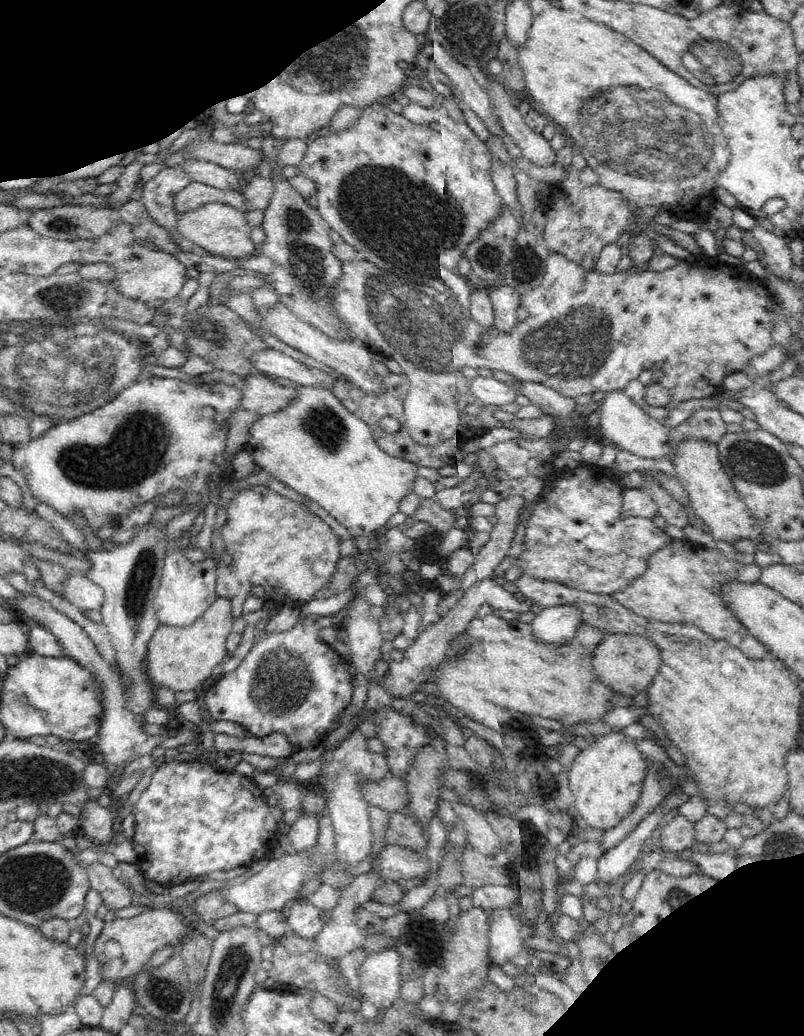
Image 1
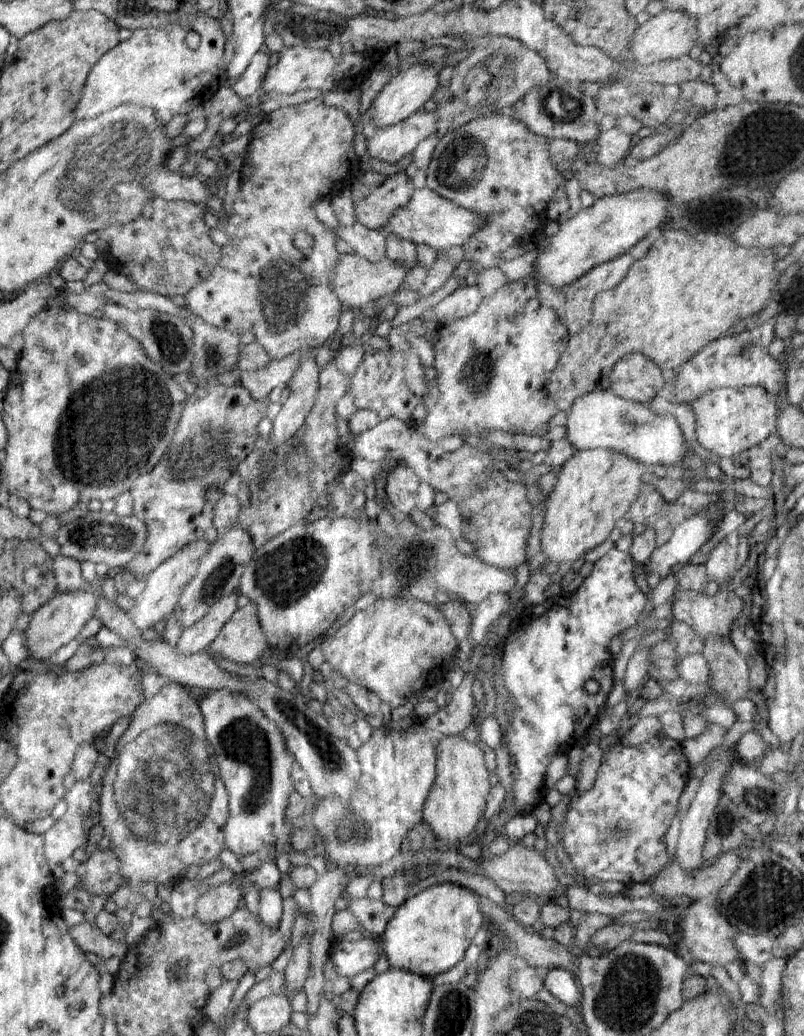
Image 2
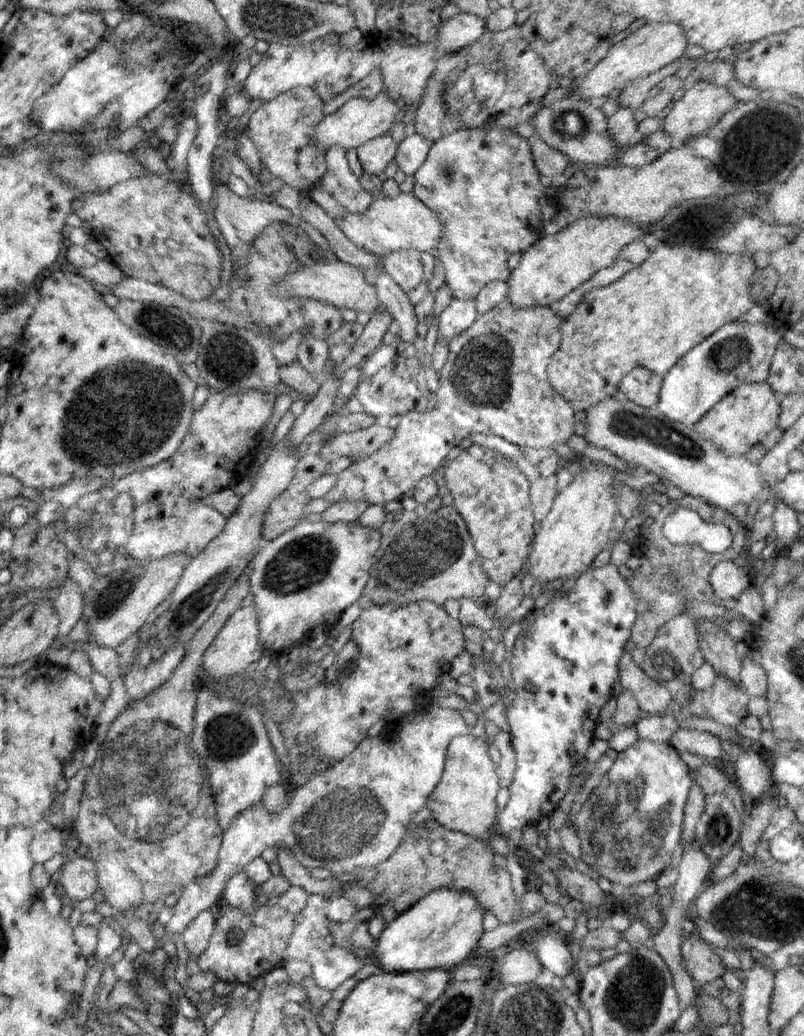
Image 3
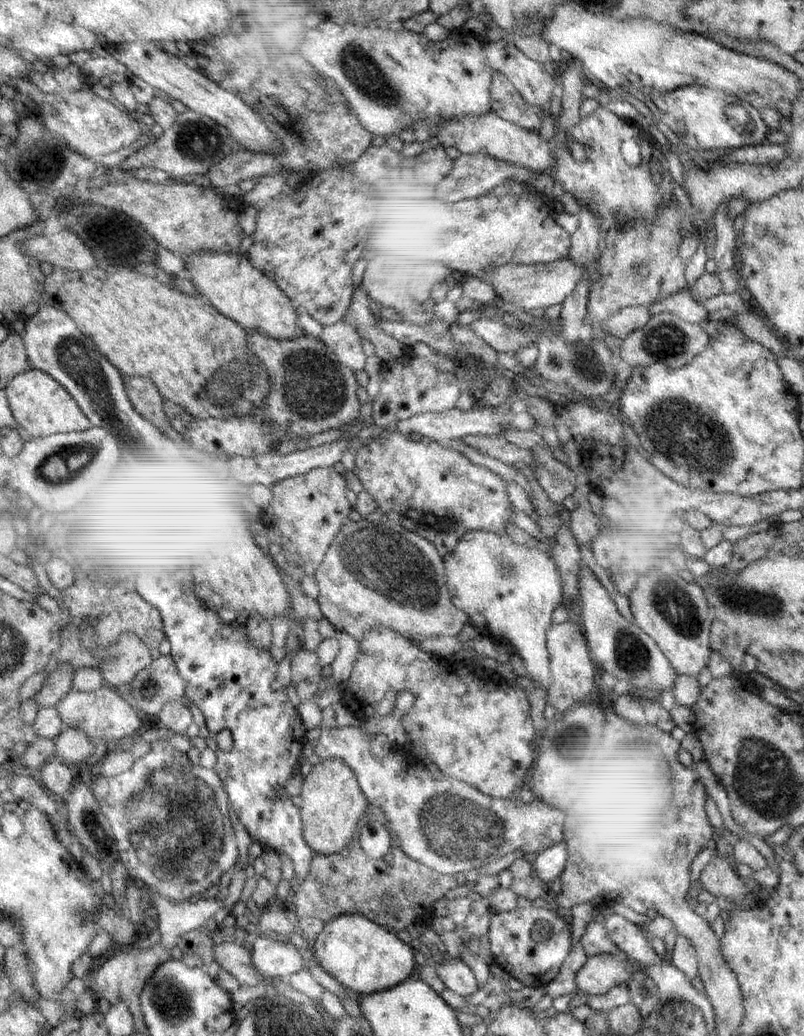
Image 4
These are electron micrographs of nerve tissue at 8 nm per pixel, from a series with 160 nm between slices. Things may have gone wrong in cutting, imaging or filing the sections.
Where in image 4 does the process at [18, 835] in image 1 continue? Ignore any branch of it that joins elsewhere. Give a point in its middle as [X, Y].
[268, 959]

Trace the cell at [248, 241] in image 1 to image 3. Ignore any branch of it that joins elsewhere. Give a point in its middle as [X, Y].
[32, 630]

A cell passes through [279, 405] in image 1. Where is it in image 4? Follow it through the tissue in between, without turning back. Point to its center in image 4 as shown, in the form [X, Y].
[571, 679]

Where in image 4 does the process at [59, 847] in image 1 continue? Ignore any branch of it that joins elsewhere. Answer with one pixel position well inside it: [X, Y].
[186, 1010]

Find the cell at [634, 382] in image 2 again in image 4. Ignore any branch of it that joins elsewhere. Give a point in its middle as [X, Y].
[147, 400]

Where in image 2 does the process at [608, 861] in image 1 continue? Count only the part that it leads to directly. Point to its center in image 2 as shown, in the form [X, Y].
[739, 361]

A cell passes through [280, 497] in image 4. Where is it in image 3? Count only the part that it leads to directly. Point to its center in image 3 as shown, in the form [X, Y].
[493, 497]

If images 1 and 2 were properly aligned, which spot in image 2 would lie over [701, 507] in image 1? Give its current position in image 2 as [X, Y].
[490, 234]

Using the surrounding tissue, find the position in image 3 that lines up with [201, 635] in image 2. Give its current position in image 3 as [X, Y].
[196, 629]

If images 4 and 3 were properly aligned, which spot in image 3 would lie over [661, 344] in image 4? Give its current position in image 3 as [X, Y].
[150, 324]

